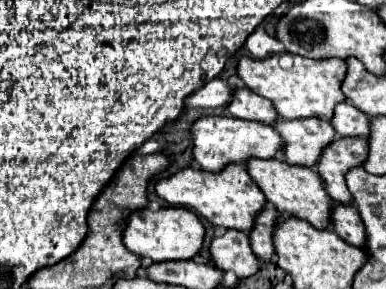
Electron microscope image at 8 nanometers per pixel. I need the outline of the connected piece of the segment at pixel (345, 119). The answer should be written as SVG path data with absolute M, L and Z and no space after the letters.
M348 102L336 104L330 124L338 136L368 136L368 116Z

